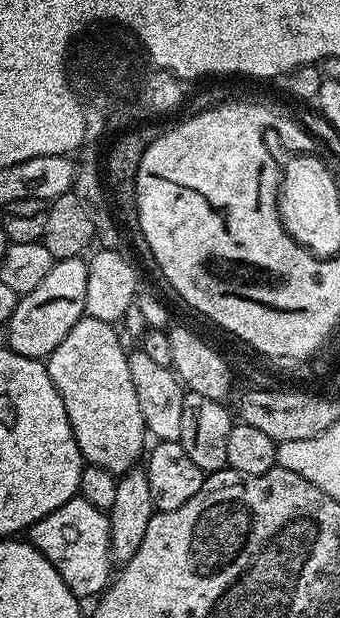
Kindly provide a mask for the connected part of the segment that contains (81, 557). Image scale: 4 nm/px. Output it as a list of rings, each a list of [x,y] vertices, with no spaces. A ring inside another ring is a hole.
[[[80,496],[67,500],[55,512],[43,516],[27,531],[27,541],[63,576],[67,588],[79,600],[96,599],[111,581],[111,528],[106,511],[87,504]]]

